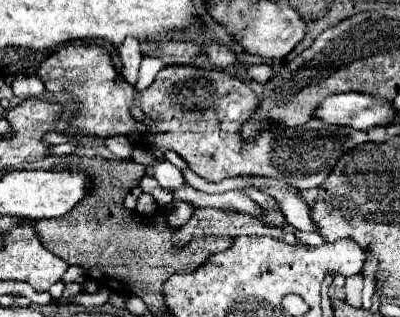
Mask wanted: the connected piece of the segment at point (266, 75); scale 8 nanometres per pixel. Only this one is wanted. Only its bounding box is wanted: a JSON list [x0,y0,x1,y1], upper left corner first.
[247,64,275,84]

